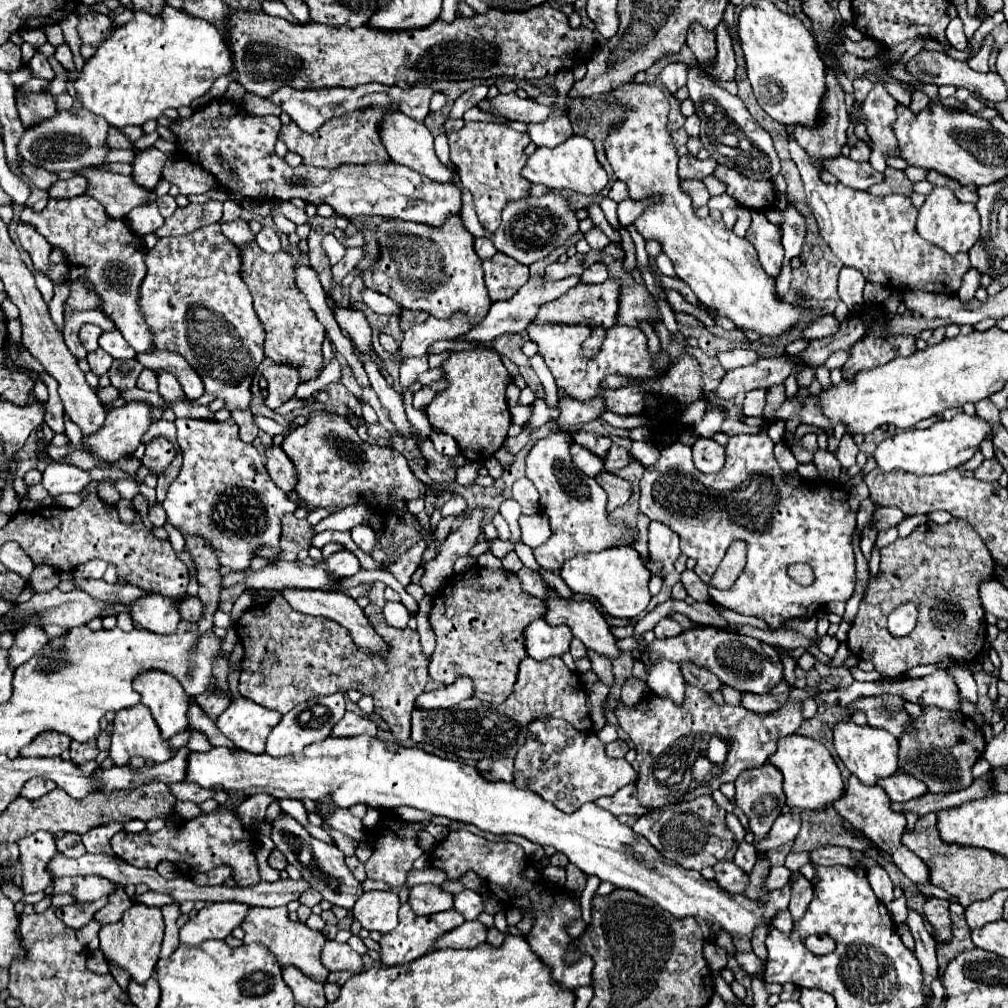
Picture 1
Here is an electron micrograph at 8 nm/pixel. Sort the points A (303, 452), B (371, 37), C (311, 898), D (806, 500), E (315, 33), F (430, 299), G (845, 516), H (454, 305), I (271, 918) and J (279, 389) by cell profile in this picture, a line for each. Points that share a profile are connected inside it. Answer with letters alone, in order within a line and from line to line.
A
B E
C
D G
F H
I
J

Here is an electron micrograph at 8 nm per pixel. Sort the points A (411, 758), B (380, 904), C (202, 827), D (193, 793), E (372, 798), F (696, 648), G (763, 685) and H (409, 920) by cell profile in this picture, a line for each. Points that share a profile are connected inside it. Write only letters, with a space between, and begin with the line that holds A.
A E
B
C
D
F G
H

